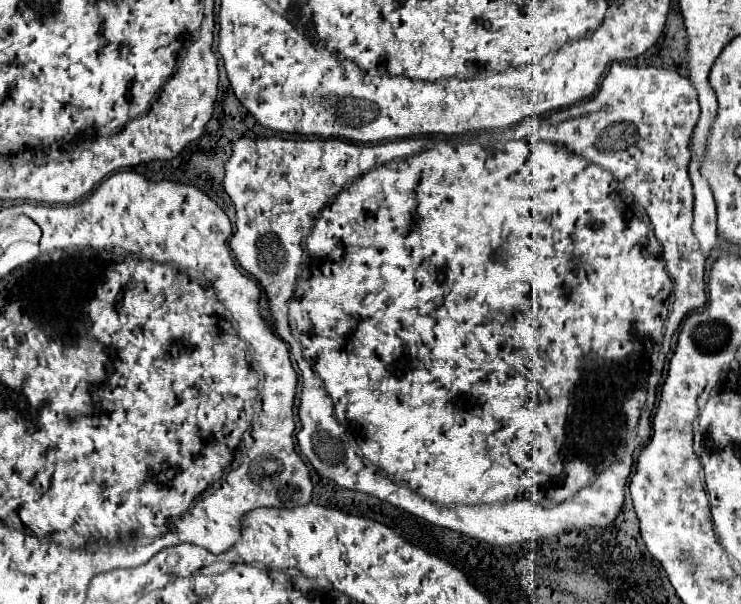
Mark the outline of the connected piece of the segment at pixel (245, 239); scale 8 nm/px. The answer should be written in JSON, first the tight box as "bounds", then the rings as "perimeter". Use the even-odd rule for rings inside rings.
{"bounds":[225,62,707,546],"perimeter":[[[613,62],[605,80],[601,82],[601,88],[585,102],[581,104],[575,104],[575,106],[569,106],[569,108],[563,108],[561,112],[555,112],[551,114],[549,118],[543,118],[543,122],[539,124],[539,130],[531,130],[533,136],[537,136],[539,140],[533,140],[533,138],[527,138],[529,130],[527,130],[527,120],[523,120],[521,124],[518,124],[511,130],[505,130],[509,132],[510,136],[507,138],[507,134],[503,132],[503,138],[507,140],[505,144],[501,140],[497,140],[493,136],[493,140],[483,134],[471,142],[439,142],[435,144],[431,150],[423,150],[419,154],[413,156],[413,150],[415,150],[415,142],[413,138],[407,138],[407,140],[395,140],[395,142],[381,142],[381,144],[375,144],[375,146],[367,146],[367,144],[353,144],[353,142],[345,142],[345,140],[337,140],[337,138],[327,138],[327,140],[321,140],[321,138],[315,138],[315,140],[299,140],[299,138],[293,138],[293,140],[287,140],[287,138],[281,138],[281,136],[271,136],[271,138],[241,138],[233,144],[233,154],[229,158],[229,162],[225,164],[225,192],[229,194],[233,206],[235,206],[235,212],[237,212],[237,230],[235,234],[231,236],[229,240],[229,248],[233,250],[235,258],[239,260],[239,264],[253,276],[259,280],[261,288],[265,290],[267,298],[269,298],[269,306],[271,306],[271,318],[275,320],[275,330],[277,334],[286,344],[289,346],[289,351],[293,354],[295,362],[297,362],[297,368],[301,370],[301,378],[303,378],[303,390],[301,390],[301,406],[299,406],[299,418],[301,418],[301,432],[297,434],[297,444],[299,444],[299,450],[301,454],[311,462],[311,466],[317,470],[319,476],[327,478],[327,480],[333,480],[337,486],[341,488],[347,488],[347,490],[355,490],[355,492],[363,492],[363,494],[371,494],[371,496],[377,496],[379,500],[385,500],[401,510],[407,510],[409,514],[415,514],[431,524],[437,524],[437,526],[443,526],[443,528],[449,528],[449,530],[455,530],[459,534],[467,534],[475,540],[481,540],[481,542],[487,542],[487,544],[493,544],[493,546],[511,546],[511,544],[521,544],[521,542],[529,542],[529,540],[547,540],[547,538],[553,538],[553,536],[559,536],[567,530],[585,530],[585,528],[605,528],[609,526],[617,514],[621,512],[623,508],[623,502],[625,502],[625,482],[631,474],[631,466],[633,466],[633,452],[637,448],[641,448],[647,440],[649,440],[649,412],[645,412],[645,402],[647,402],[647,392],[649,392],[649,384],[653,380],[653,376],[659,380],[661,374],[653,374],[655,368],[657,368],[657,362],[659,362],[659,350],[661,350],[661,344],[663,344],[663,352],[669,352],[669,344],[671,344],[671,338],[675,334],[675,330],[679,328],[681,320],[695,312],[697,308],[703,308],[705,302],[707,302],[707,296],[705,296],[705,282],[703,282],[703,272],[705,272],[705,260],[699,252],[699,242],[695,240],[695,234],[691,230],[691,222],[693,222],[693,188],[691,188],[691,180],[687,176],[687,160],[689,160],[689,150],[687,150],[687,140],[693,132],[693,126],[695,126],[695,120],[699,118],[699,102],[697,102],[697,92],[695,88],[691,86],[691,82],[677,74],[675,70],[671,68],[653,68],[653,66],[645,66],[645,68],[637,68],[637,66],[629,66],[629,64],[621,64],[621,62]],[[289,316],[293,318],[295,322],[295,328],[299,332],[299,342],[301,342],[301,348],[303,348],[303,356],[299,352],[299,344],[294,339],[291,328],[289,328]]]}

